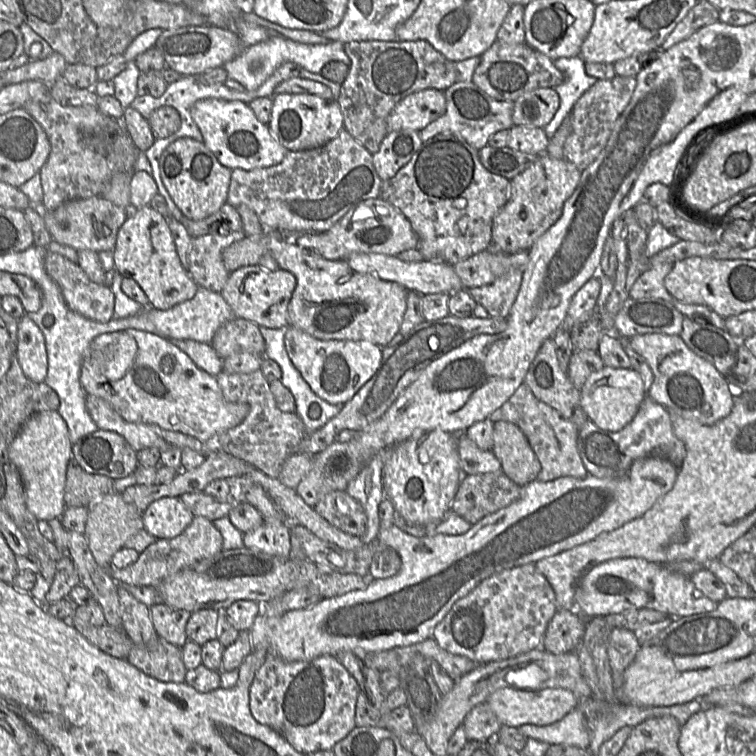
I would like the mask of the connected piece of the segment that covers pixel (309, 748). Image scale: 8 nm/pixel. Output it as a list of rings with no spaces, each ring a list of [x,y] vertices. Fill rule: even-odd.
[[[269,654],[249,687],[249,708],[258,723],[278,732],[297,752],[306,755],[331,750],[356,727],[355,709],[360,692],[357,681],[335,656],[287,662]]]

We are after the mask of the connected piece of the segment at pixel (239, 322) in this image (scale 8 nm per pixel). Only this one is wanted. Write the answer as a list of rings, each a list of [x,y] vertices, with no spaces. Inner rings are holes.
[[[235,317],[224,323],[216,331],[211,345],[222,359],[237,352],[265,357],[266,343],[260,326],[244,318]]]

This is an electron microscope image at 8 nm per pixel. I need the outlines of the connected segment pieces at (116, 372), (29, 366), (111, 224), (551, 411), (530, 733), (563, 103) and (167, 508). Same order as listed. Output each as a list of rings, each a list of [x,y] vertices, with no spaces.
[[[132,328],[101,334],[90,343],[83,356],[80,383],[86,394],[105,400],[125,421],[155,424],[204,443],[214,444],[220,434],[239,425],[250,412],[247,403],[225,400],[215,376],[198,368],[171,340]]]
[[[25,314],[17,324],[16,356],[27,378],[37,383],[45,381],[48,370],[45,337]]]
[[[102,196],[67,201],[53,211],[44,210],[42,205],[41,209],[36,210],[43,218],[52,240],[62,245],[70,246],[76,251],[91,250],[97,253],[101,251],[113,251],[118,231],[129,215],[128,209],[123,209],[109,200],[104,199]]]
[[[522,383],[514,394],[488,418],[494,423],[511,422],[521,429],[540,461],[541,471],[538,481],[548,482],[561,477],[582,479],[588,475],[577,446],[579,429],[572,422],[564,419],[554,408],[537,399],[525,383]]]
[[[577,706],[553,724],[545,726],[525,724],[517,729],[526,738],[532,738],[549,745],[566,744],[587,749],[590,742],[586,717]]]
[[[580,56],[558,58],[553,60],[553,64],[564,74],[565,81],[553,87],[560,97],[560,105],[552,120],[544,127],[550,139],[568,117],[575,102],[598,81],[586,73],[585,62]]]
[[[164,497],[142,513],[143,529],[157,539],[171,539],[180,535],[194,517],[180,497]]]

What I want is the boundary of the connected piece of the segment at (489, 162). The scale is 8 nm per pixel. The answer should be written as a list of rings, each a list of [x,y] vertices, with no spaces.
[[[485,146],[479,149],[483,166],[491,173],[509,180],[530,167],[540,154],[524,153],[510,147]]]

